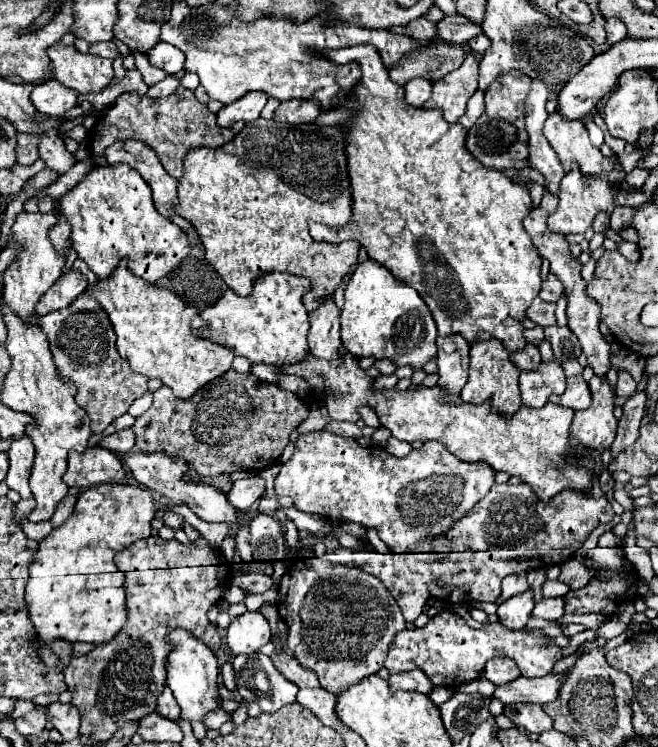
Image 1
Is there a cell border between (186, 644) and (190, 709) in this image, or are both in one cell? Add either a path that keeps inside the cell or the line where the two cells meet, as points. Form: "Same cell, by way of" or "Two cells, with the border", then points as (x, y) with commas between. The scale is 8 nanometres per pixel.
Same cell, by way of (191, 677)

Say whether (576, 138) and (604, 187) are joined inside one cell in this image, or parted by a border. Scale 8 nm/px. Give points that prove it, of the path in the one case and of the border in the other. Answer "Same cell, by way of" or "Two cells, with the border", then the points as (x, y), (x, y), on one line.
Two cells, with the border (581, 170), (581, 172), (583, 174), (586, 174), (587, 176), (603, 176), (603, 174), (606, 173)

